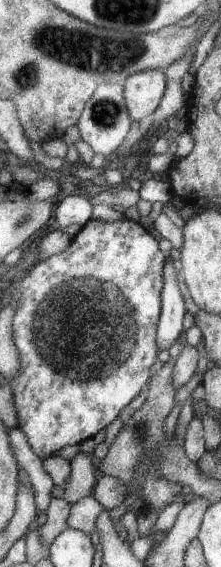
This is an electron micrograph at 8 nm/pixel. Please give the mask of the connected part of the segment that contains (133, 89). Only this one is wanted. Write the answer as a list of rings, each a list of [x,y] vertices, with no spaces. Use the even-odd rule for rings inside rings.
[[[143,70],[129,75],[122,83],[122,95],[131,121],[139,121],[157,109],[165,91],[164,70]]]

